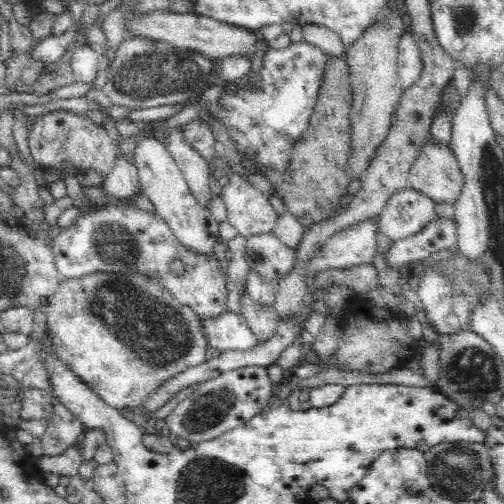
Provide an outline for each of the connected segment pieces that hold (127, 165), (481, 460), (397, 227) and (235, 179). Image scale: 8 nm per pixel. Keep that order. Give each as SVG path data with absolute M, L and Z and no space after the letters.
M116 154L114 166L108 170L102 189L109 199L131 201L140 192L136 165L124 154Z
M466 441L440 443L436 446L432 446L432 448L428 448L428 450L424 452L424 456L427 460L427 469L432 487L438 490L440 495L448 497L454 501L483 500L485 486L489 482L490 476L493 472L491 458L489 457L489 452L485 443L478 442L474 445L471 445Z
M411 186L400 188L388 196L384 208L374 218L376 230L391 241L412 236L436 216L436 204Z
M230 170L221 196L226 205L227 222L242 236L273 232L279 217L268 197L246 178Z

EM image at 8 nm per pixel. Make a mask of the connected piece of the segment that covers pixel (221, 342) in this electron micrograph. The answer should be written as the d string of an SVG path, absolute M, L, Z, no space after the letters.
M226 310L218 316L200 319L200 327L207 344L221 352L248 350L259 344L241 313Z

